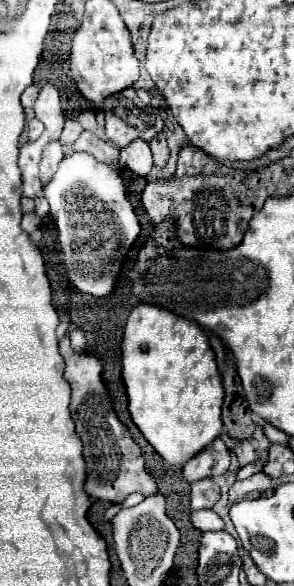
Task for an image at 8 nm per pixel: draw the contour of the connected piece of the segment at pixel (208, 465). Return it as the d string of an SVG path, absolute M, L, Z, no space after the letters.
M215 438L203 452L193 456L185 464L183 476L185 476L187 482L223 476L229 470L229 460L231 460L229 448L223 444L221 438Z

